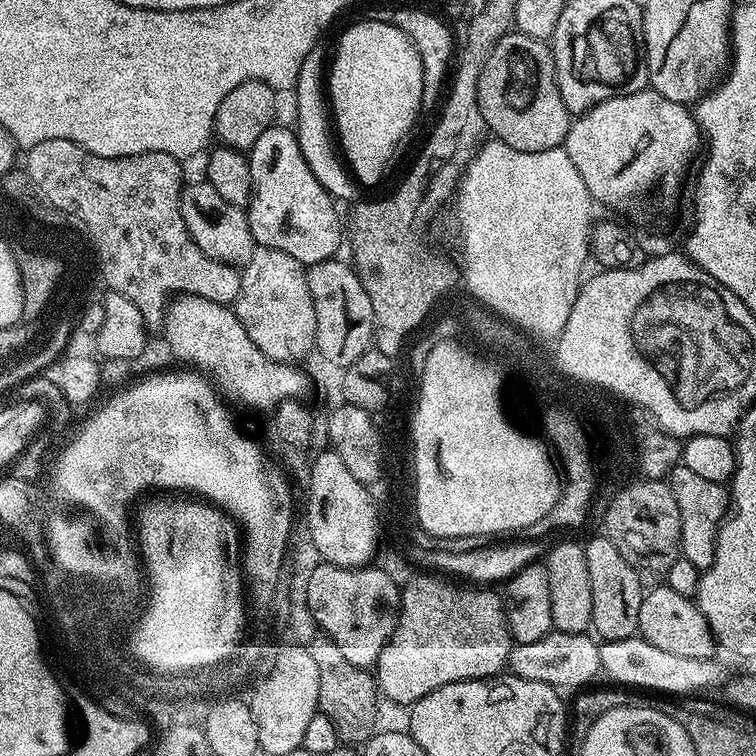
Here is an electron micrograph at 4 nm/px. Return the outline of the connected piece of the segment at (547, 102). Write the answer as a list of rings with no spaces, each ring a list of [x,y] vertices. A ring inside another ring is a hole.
[[[515,30],[496,43],[494,50],[486,58],[478,78],[478,106],[482,110],[485,129],[495,139],[506,142],[506,146],[514,146],[514,150],[541,152],[563,145],[568,137],[570,114],[566,110],[566,102],[562,102],[562,94],[556,81],[556,63],[552,57],[552,49],[538,38],[530,38]]]

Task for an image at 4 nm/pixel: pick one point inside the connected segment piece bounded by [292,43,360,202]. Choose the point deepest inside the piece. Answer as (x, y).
(313, 128)

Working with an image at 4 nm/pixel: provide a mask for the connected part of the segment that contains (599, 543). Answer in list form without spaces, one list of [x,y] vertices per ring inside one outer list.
[[[599,535],[584,544],[586,567],[590,570],[590,595],[594,602],[591,631],[601,641],[625,640],[637,635],[638,610],[642,610],[646,590],[638,582],[638,574],[634,574],[630,562],[618,554],[618,546],[614,546],[607,535]]]

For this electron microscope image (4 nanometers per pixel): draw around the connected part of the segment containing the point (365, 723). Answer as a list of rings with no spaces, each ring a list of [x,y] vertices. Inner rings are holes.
[[[328,636],[311,637],[310,647],[314,654],[314,662],[318,662],[319,711],[324,712],[326,718],[330,718],[330,722],[334,722],[334,730],[338,730],[345,745],[363,745],[377,731],[378,689],[375,675],[369,669],[359,668],[354,666],[354,662],[349,662],[342,655],[342,649]]]

